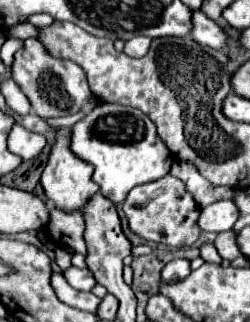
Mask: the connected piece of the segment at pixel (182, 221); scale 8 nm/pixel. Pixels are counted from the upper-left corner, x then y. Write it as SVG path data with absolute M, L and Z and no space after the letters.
M171 174L155 182L135 186L123 204L123 212L127 214L131 230L153 244L167 244L173 248L193 246L201 234L197 226L199 206L193 196L185 192L185 184L179 178L173 178Z

